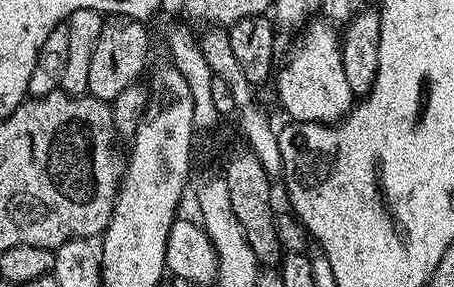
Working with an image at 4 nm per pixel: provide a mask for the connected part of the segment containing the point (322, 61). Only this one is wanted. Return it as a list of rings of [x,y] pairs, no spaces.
[[[324,19],[310,20],[304,29],[305,34],[294,47],[289,62],[281,70],[276,70],[277,101],[285,108],[285,113],[289,116],[286,118],[331,125],[340,121],[355,104],[351,86],[347,83],[347,75],[343,72],[339,33]]]

